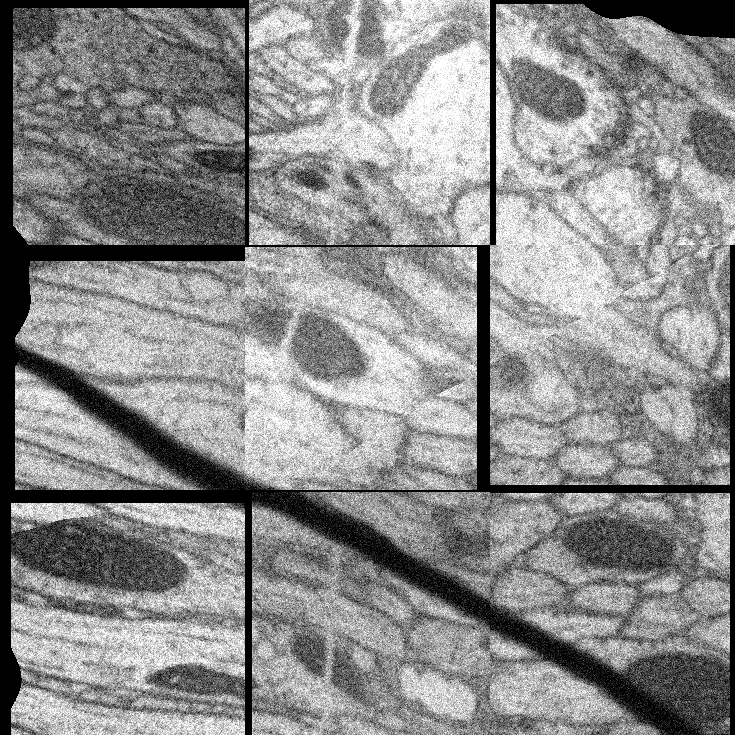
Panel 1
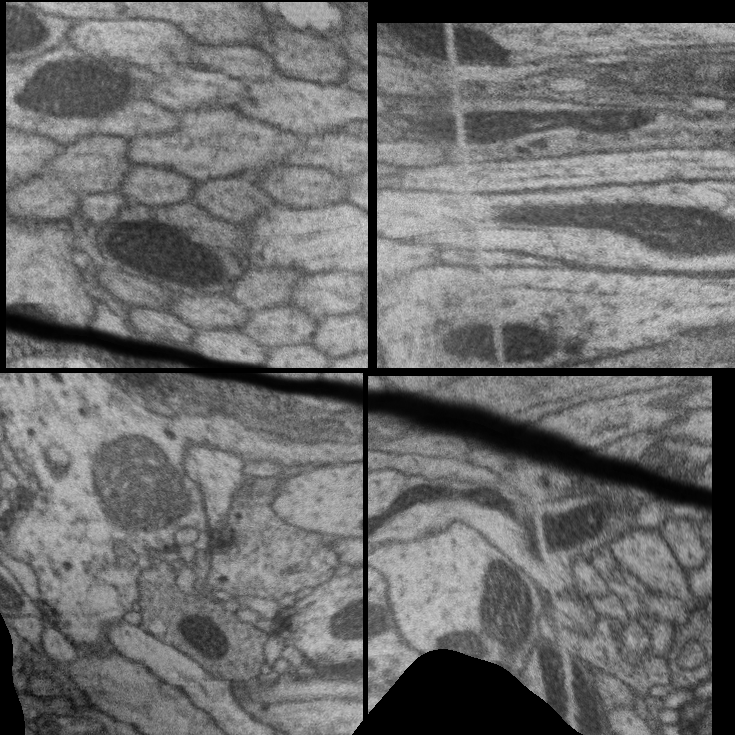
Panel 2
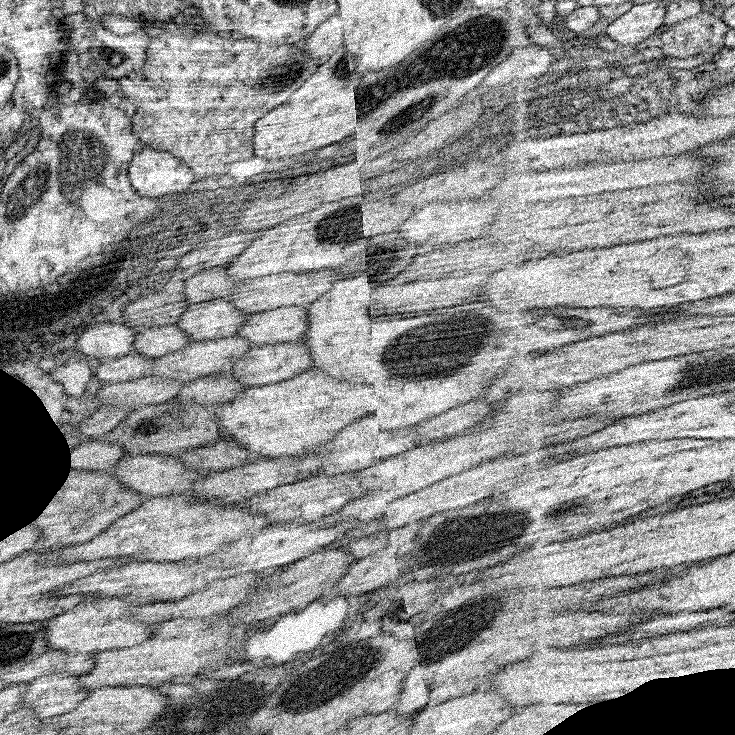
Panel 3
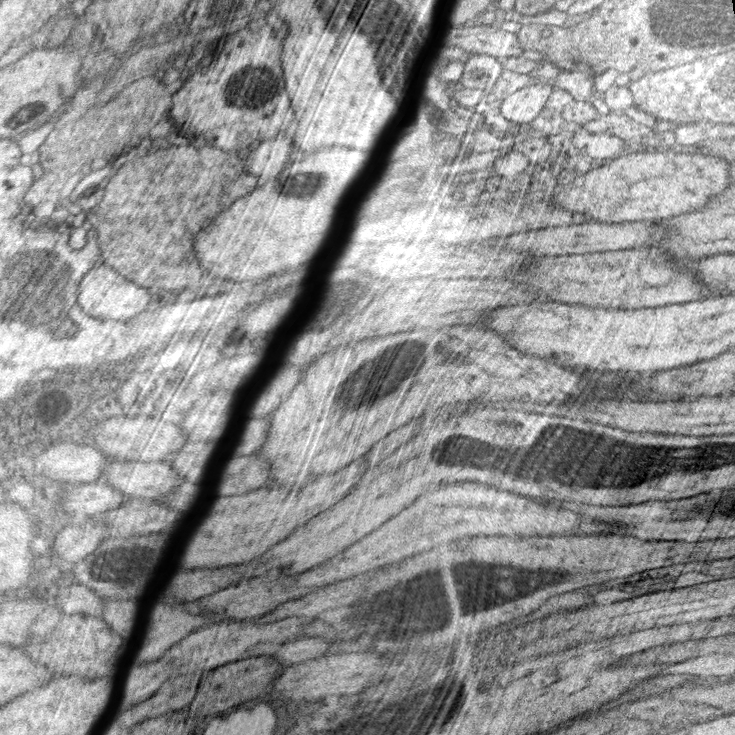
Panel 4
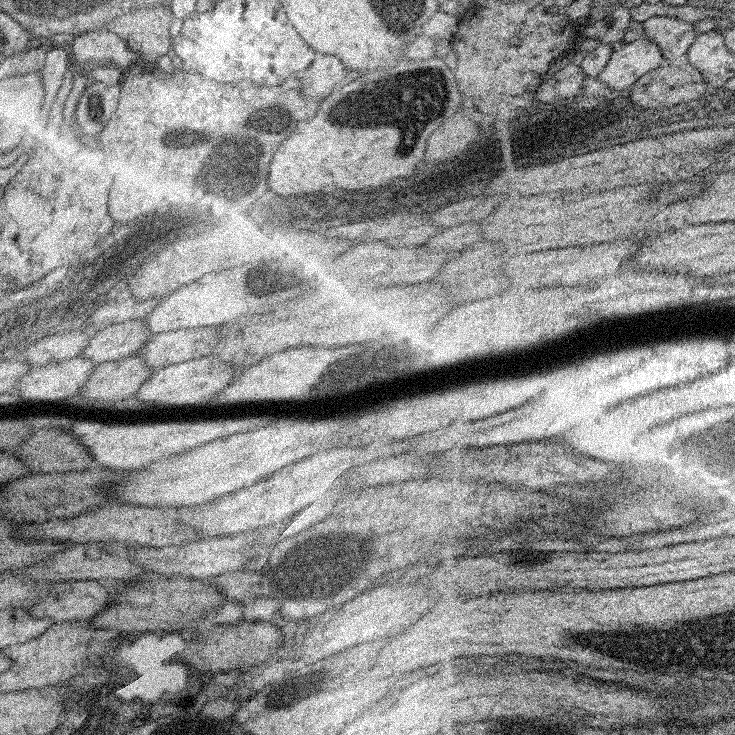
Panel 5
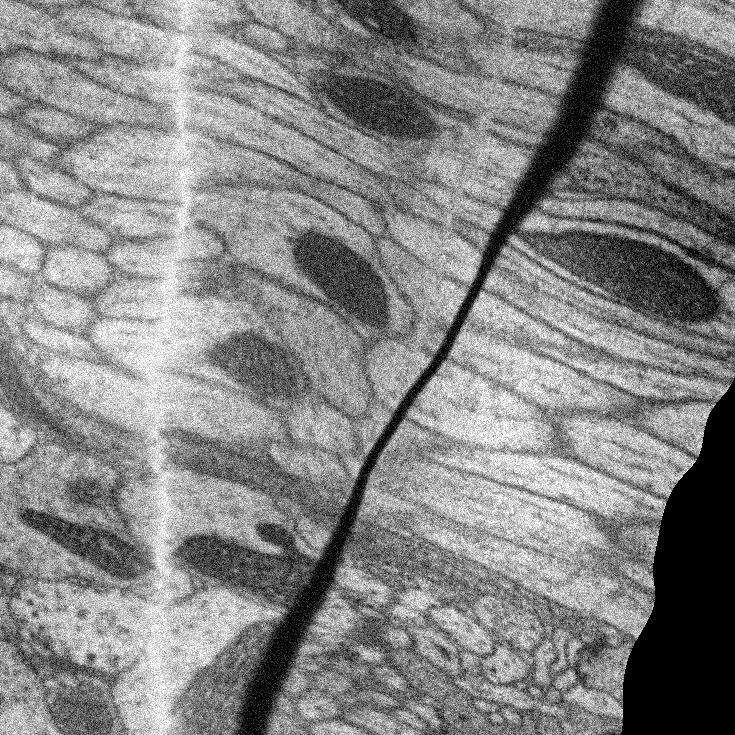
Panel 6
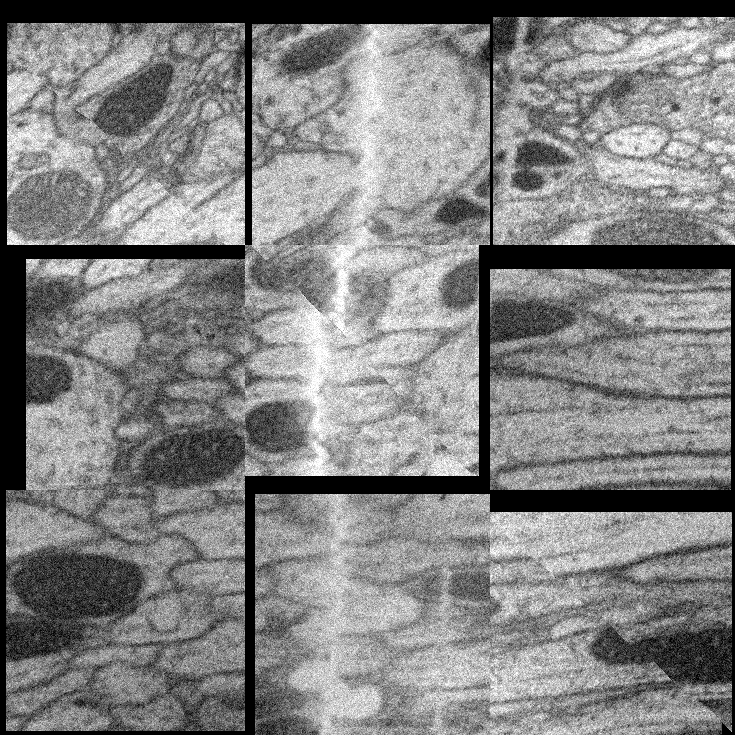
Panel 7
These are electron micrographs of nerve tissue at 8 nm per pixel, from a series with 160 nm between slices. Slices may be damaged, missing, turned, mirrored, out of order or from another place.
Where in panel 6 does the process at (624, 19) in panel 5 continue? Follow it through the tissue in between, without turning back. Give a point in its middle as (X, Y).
(438, 647)

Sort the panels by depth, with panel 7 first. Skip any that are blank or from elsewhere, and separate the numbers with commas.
7, 1, 2, 4, 3, 6, 5

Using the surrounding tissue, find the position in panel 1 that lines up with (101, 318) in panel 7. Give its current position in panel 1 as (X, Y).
(693, 418)

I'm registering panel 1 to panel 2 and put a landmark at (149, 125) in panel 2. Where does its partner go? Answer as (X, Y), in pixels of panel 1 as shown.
(636, 650)

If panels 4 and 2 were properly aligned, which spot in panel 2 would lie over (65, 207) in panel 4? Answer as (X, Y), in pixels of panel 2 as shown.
(166, 566)

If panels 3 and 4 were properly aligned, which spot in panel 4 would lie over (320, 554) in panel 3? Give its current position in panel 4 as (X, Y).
(214, 668)

